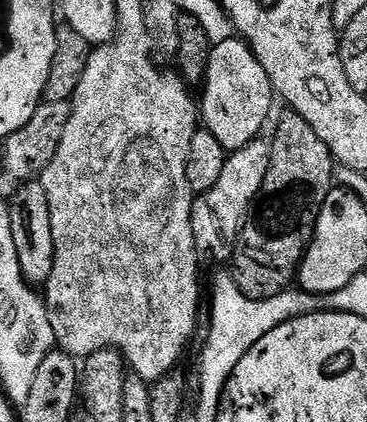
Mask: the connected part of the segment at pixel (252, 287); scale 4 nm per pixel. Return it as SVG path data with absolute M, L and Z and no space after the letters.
M293 112L278 122L270 142L270 167L238 231L232 255L234 283L249 298L271 298L291 289L316 228L320 208L335 185L336 163L308 120Z

